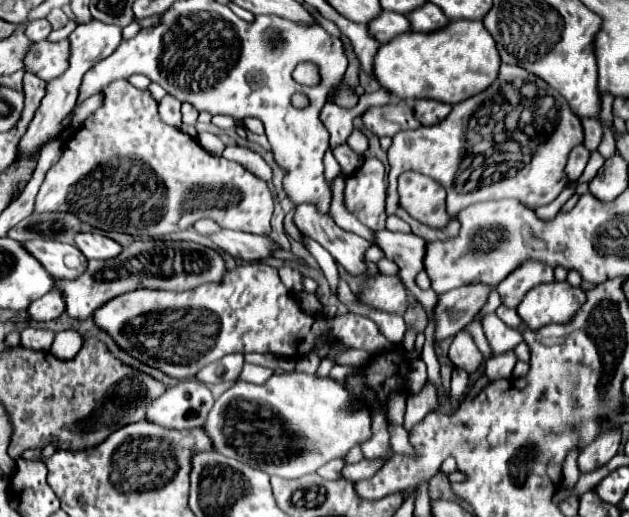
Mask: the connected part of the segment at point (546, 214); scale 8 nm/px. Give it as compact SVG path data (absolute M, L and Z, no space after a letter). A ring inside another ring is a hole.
M570 183L568 187L566 187L566 191L562 191L550 205L546 205L546 207L540 207L538 211L536 211L536 217L538 219L542 219L542 221L550 221L550 219L554 219L556 217L556 213L560 211L560 207L574 195L574 189L576 189L576 185L574 183Z

